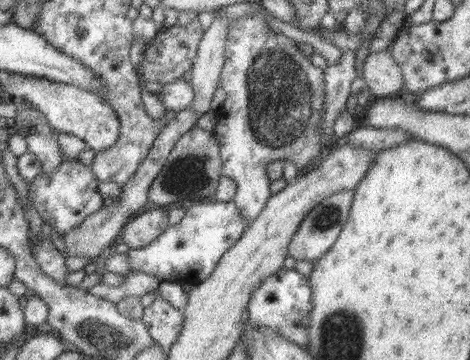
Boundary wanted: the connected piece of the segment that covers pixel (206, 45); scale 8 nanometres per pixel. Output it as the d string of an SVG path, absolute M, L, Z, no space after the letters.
M217 16L201 36L190 76L194 95L189 108L199 116L210 110L211 97L220 79L224 63L223 51L227 41L229 18Z

